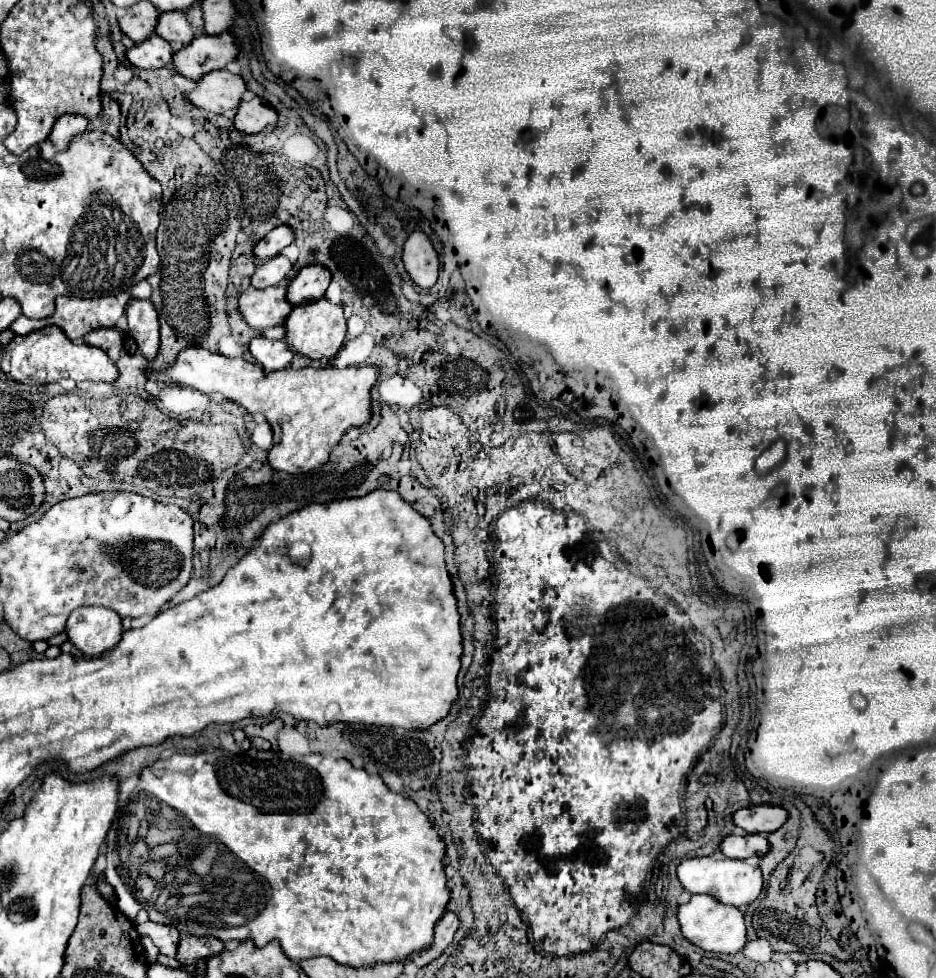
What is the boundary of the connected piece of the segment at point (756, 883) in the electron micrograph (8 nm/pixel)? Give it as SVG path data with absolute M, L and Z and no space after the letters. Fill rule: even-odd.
M715 857L685 859L677 865L677 879L681 887L693 895L695 893L711 895L719 903L735 905L735 907L745 907L753 903L763 889L763 875L759 867L749 861L739 861L739 859L715 859Z

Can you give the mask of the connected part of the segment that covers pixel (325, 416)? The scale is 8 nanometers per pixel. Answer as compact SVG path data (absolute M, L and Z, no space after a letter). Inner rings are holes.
M189 347L181 351L173 365L163 371L145 369L151 381L177 383L201 391L205 395L221 393L227 401L245 407L249 413L261 413L273 429L273 449L269 451L269 465L275 471L309 473L327 463L331 447L339 443L351 425L365 425L371 417L369 391L377 381L377 367L325 367L325 369L291 369L265 373L259 365L245 359L211 353L203 347Z

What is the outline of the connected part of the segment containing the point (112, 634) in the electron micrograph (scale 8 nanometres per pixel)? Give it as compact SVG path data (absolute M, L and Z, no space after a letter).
M79 607L67 619L69 641L85 655L99 657L121 639L121 617L105 607Z

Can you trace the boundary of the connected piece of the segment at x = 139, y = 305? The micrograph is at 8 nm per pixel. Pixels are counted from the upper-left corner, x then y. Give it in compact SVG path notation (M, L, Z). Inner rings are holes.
M131 297L125 317L129 323L129 335L137 341L143 355L153 359L159 351L159 321L155 305L149 299Z

